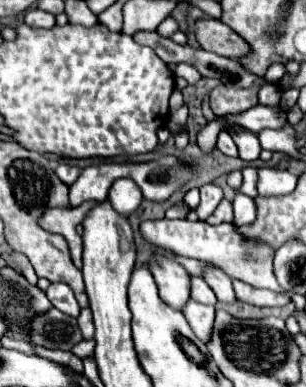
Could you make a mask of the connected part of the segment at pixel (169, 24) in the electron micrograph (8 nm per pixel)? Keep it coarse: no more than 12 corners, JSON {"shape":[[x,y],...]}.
{"shape":[[167,16],[159,26],[157,34],[171,38],[177,32],[177,20]]}

